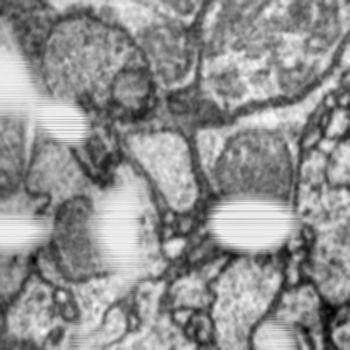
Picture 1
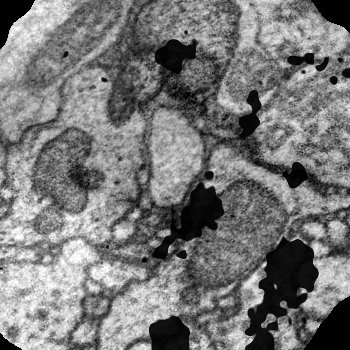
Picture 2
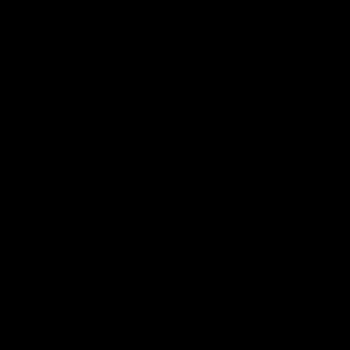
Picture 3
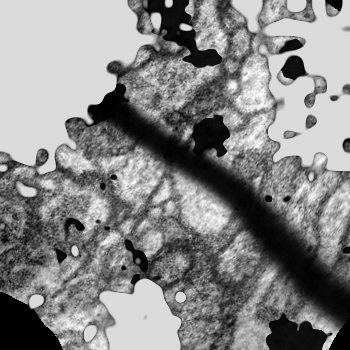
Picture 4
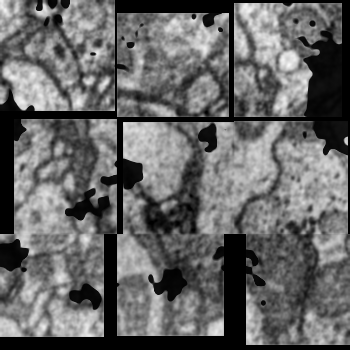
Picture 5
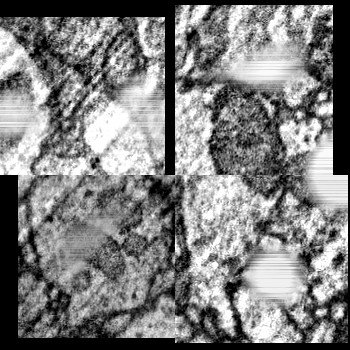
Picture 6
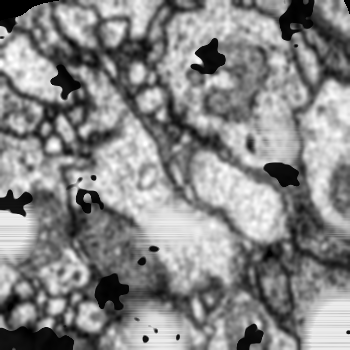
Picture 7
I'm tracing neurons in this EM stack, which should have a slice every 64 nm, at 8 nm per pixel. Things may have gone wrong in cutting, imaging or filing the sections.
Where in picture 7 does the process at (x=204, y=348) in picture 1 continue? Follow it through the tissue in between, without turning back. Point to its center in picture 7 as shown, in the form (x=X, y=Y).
(x=112, y=32)

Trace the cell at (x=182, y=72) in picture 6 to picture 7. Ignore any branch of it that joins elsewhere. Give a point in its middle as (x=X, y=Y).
(x=197, y=312)

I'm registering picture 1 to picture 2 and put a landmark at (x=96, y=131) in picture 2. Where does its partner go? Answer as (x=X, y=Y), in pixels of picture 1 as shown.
(x=86, y=191)

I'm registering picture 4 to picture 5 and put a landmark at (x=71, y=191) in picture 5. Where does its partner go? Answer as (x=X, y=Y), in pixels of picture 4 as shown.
(x=234, y=87)

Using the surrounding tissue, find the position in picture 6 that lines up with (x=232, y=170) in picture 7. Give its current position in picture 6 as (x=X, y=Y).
(x=110, y=173)

